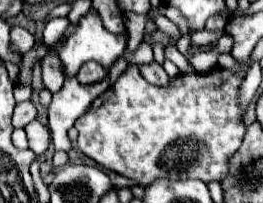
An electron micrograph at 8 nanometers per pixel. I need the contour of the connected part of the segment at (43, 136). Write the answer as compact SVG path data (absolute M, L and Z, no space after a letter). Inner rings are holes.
M38 120L30 122L28 126L24 126L26 134L28 134L28 144L30 144L30 150L40 156L42 152L46 152L48 144L50 144L50 132L44 124L40 124Z

